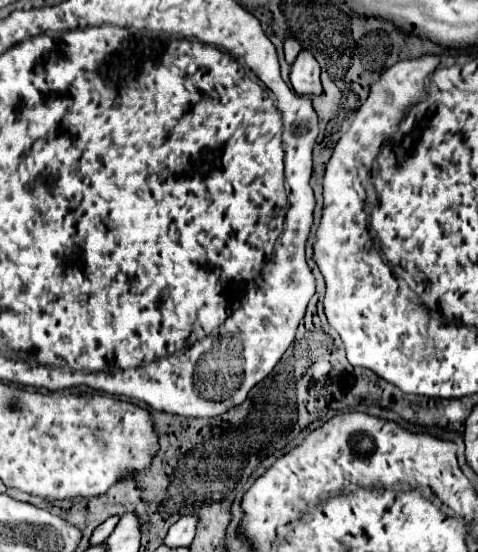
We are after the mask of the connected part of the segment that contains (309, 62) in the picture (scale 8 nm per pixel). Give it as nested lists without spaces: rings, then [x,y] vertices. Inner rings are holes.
[[[301,51],[295,59],[295,63],[291,65],[291,85],[299,95],[307,95],[307,93],[321,93],[321,81],[319,81],[319,63],[313,57],[313,53],[309,51]]]

